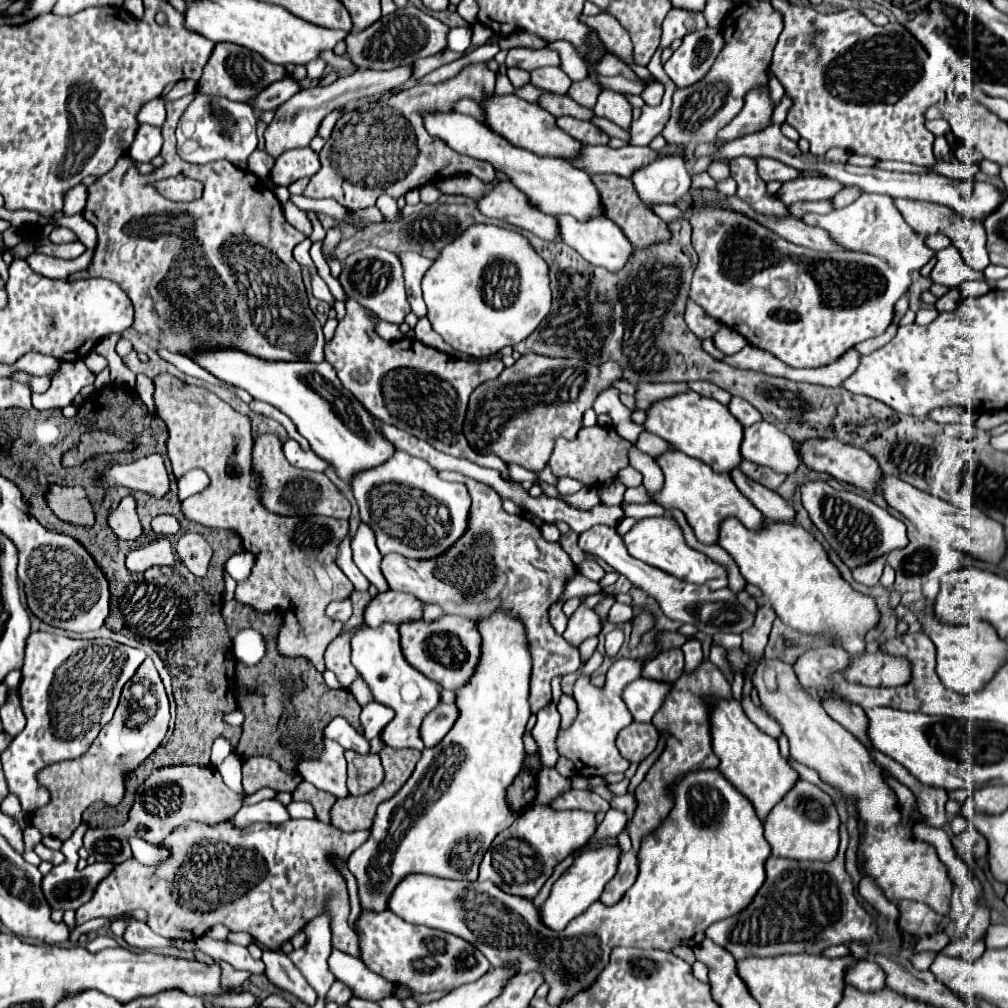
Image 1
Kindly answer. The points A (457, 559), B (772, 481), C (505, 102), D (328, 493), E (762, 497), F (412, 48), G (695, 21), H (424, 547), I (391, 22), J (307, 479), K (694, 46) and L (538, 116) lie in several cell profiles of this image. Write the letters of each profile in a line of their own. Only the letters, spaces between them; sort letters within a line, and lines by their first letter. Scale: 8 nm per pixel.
A
B
C L
D J
E
F I
G
H
K

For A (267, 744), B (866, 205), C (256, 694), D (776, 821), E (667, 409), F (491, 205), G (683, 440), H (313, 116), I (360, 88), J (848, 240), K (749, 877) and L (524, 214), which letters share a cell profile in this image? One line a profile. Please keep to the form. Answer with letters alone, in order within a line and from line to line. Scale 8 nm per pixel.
A C
B J
D
E G
F L
H I
K

